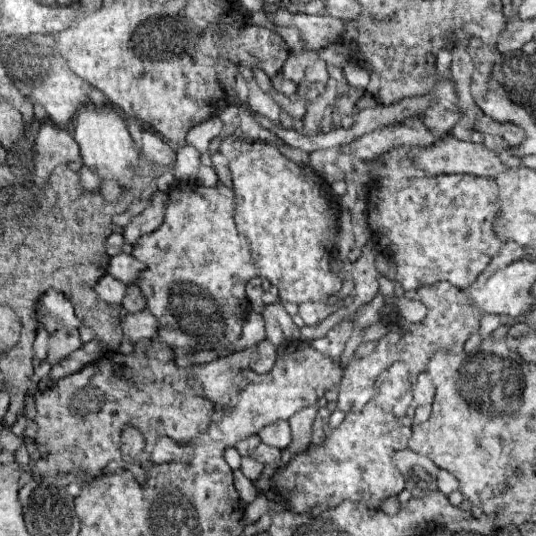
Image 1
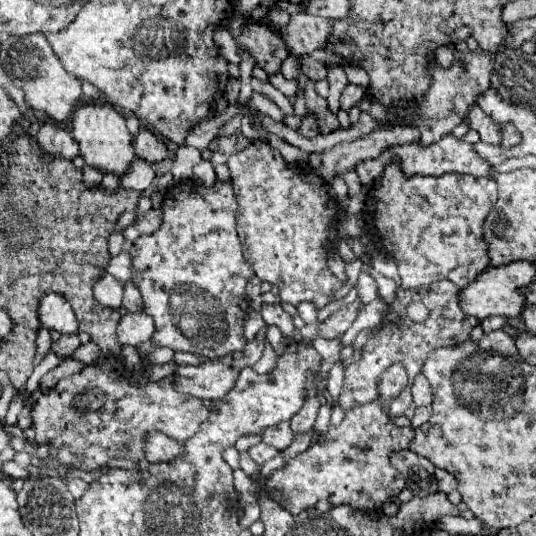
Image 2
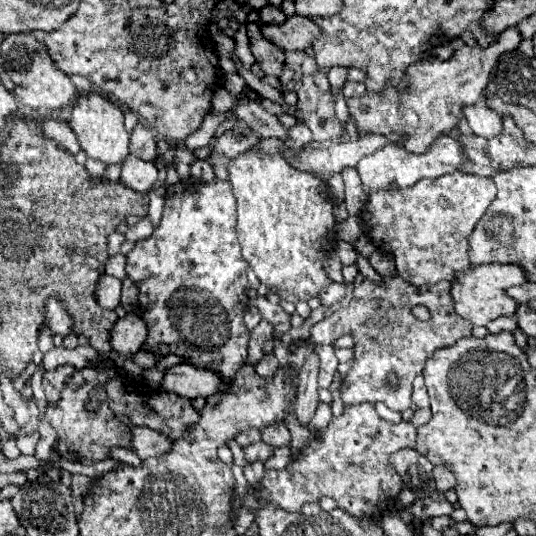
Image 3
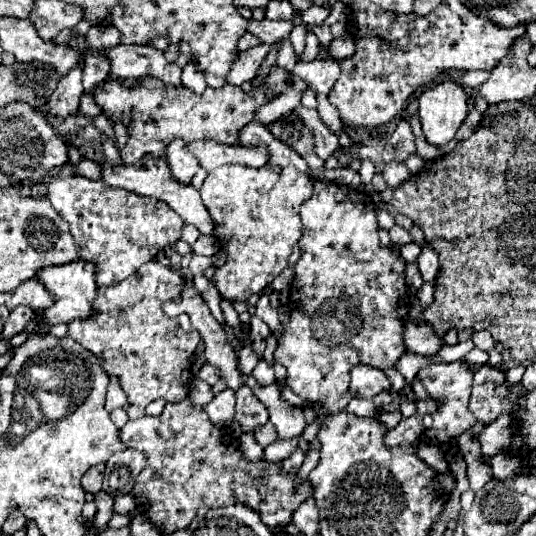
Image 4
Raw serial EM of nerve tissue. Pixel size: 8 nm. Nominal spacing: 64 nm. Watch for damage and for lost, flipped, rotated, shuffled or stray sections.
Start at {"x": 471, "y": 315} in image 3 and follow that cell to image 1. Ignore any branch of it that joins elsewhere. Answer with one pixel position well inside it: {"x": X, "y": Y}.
{"x": 509, "y": 292}

